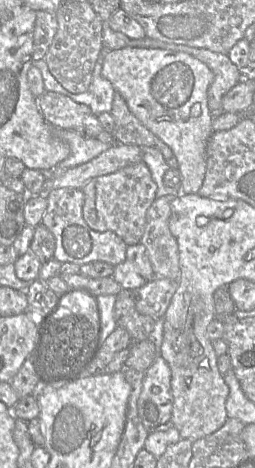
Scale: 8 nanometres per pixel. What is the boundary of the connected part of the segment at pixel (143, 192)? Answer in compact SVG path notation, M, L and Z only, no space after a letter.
M144 161L126 166L114 173L99 176L83 188L82 214L87 225L94 231L112 231L127 246L140 243L146 227L146 214L156 197L157 185Z

